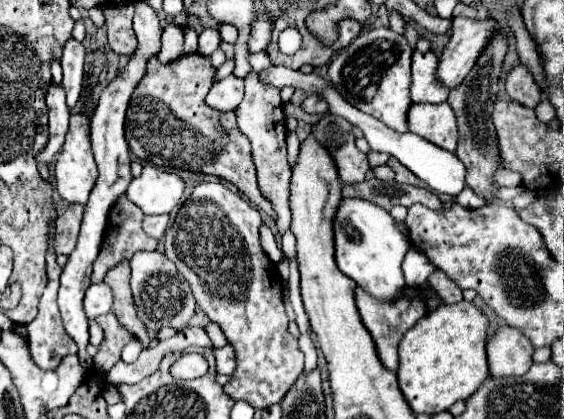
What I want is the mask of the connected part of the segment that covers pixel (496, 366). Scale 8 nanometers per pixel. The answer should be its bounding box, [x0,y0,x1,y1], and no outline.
[487,329,533,377]

